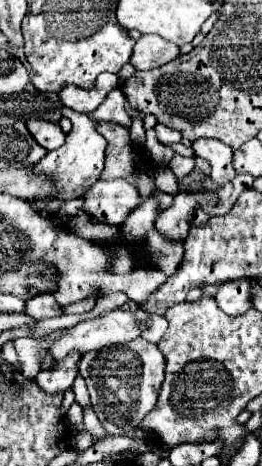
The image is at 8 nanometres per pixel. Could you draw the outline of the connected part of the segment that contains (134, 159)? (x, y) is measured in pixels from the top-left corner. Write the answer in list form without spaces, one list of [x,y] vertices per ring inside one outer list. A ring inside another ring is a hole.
[[[97,122],[97,132],[107,140],[105,168],[101,172],[101,180],[123,178],[135,184],[135,176],[139,172],[155,170],[145,150],[131,142],[129,128],[115,122]]]

